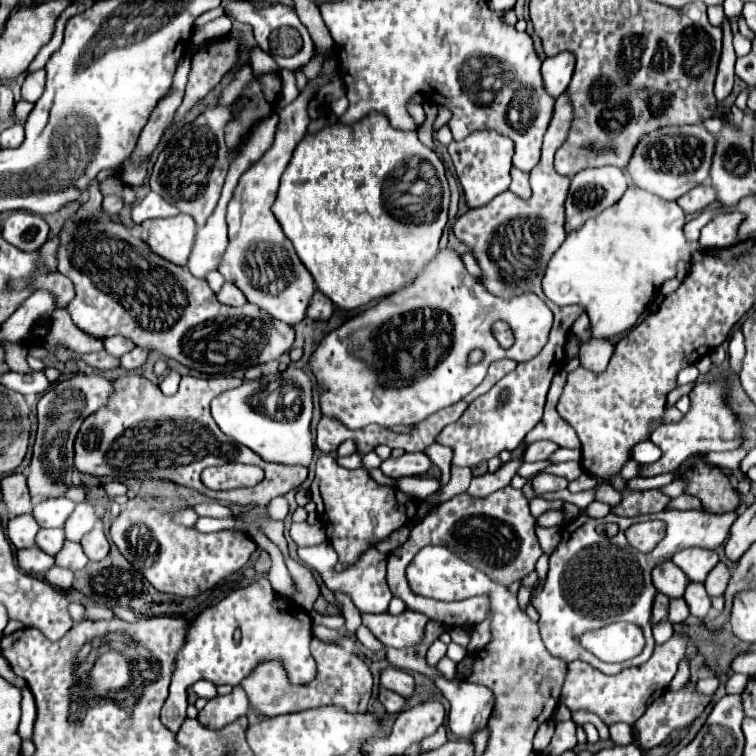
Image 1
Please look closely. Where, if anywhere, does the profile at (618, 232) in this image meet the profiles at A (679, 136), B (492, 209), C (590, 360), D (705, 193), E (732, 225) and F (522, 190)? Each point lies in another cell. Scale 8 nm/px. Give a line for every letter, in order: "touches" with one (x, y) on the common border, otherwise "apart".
A: touches (652, 193)
B: touches (546, 267)
C: touches (600, 338)
D: touches (682, 208)
E: touches (701, 246)
F: apart

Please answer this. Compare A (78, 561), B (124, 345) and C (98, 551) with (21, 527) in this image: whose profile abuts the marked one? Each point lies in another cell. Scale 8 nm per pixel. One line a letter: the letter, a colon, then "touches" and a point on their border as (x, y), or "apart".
A: apart
B: apart
C: apart

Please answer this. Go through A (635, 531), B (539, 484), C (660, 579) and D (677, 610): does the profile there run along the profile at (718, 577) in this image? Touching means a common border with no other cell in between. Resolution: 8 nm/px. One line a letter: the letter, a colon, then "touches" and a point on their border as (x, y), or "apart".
A: apart
B: apart
C: apart
D: apart

